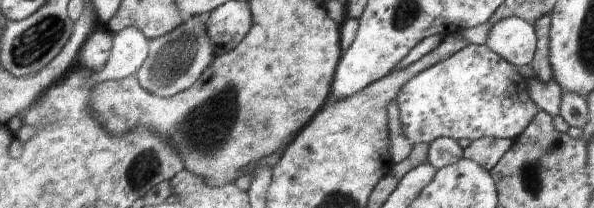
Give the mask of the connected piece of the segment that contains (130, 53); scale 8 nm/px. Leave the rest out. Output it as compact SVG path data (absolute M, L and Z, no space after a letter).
M129 27L112 33L110 57L103 71L92 72L85 87L110 80L121 80L134 75L148 57L148 40L140 30Z

